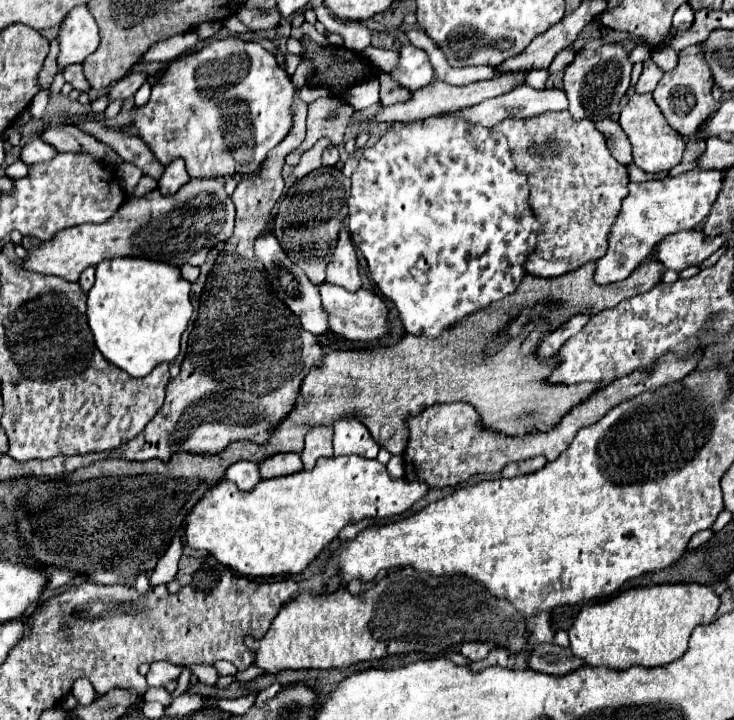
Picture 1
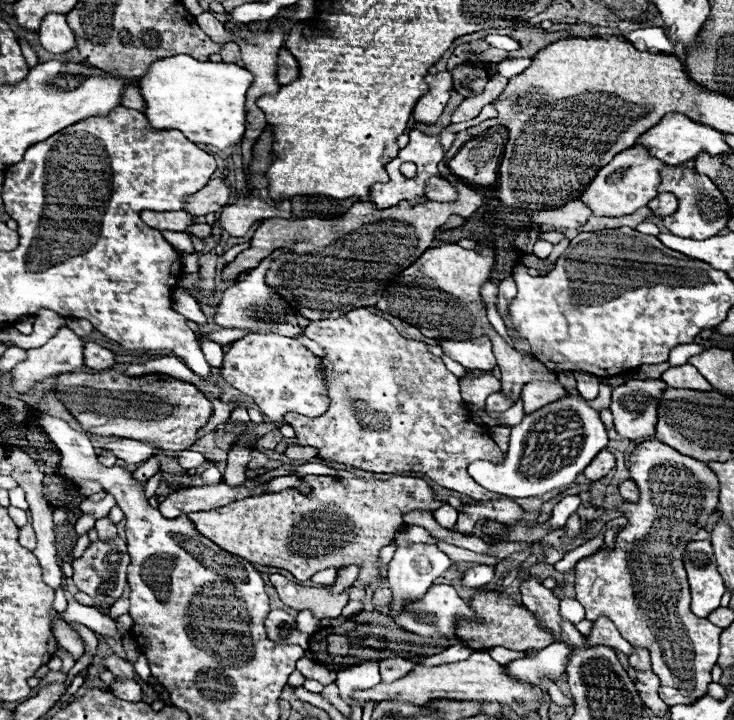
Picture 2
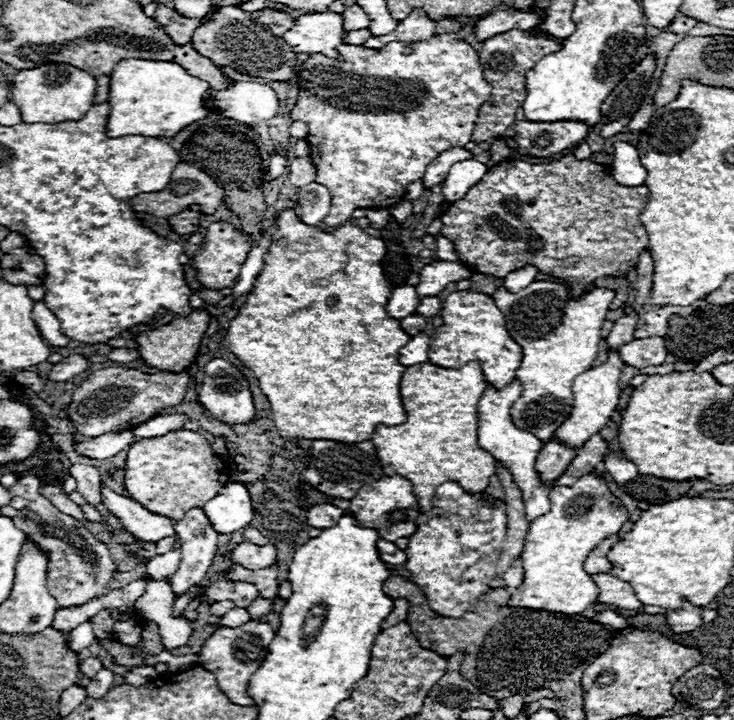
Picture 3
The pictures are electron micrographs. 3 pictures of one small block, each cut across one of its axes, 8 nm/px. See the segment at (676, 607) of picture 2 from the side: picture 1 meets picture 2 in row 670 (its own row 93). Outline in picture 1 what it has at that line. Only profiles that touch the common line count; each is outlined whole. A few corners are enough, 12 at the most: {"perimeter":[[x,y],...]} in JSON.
{"perimeter":[[700,44],[654,90],[684,138],[716,112],[712,72]]}

